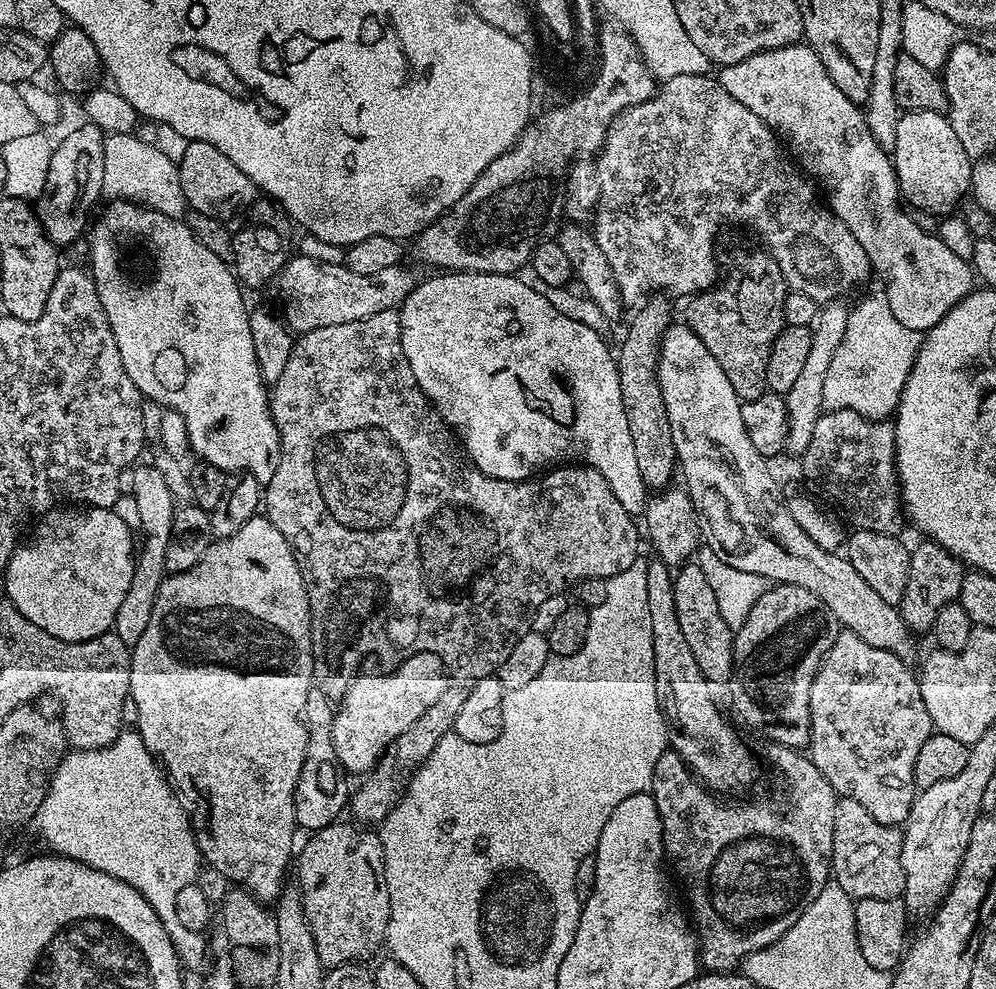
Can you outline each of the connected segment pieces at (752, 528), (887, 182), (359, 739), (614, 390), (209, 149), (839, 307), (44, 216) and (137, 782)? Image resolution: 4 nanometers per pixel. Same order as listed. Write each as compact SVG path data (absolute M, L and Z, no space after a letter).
M676 322L666 330L664 340L660 343L660 361L656 364L656 377L658 378L658 386L662 390L662 402L666 402L666 414L670 414L670 434L674 438L678 468L682 476L684 472L682 484L688 496L694 502L696 513L699 514L702 521L703 543L710 550L714 550L714 554L718 554L718 558L722 558L730 566L735 566L737 570L746 570L750 574L758 574L769 582L802 586L802 590L810 590L810 594L818 594L818 598L822 598L822 602L826 602L826 606L830 606L830 614L834 614L834 618L838 618L841 629L858 634L858 638L862 638L862 642L870 642L870 646L878 646L879 648L890 650L902 661L911 661L911 656L916 652L916 644L912 641L914 633L911 628L906 626L899 607L890 602L885 602L863 580L858 574L858 570L854 570L854 566L850 566L847 555L841 554L839 551L827 552L818 546L818 543L814 542L806 534L806 531L802 530L801 526L798 526L798 522L794 520L793 515L790 514L790 510L787 509L785 504L785 493L780 493L780 484L772 477L772 472L768 469L769 461L762 454L758 454L758 450L754 450L754 446L750 443L750 434L746 434L746 426L742 423L742 410L740 409L742 401L734 390L734 386L730 386L730 378L726 378L726 370L722 370L722 366L718 366L718 358L714 358L714 354L710 354L706 342L702 342L702 338L698 338L698 334L694 334L694 330L688 327L687 323Z
M807 43L759 52L742 62L725 64L719 72L718 79L726 94L734 94L734 98L738 98L746 110L754 110L754 114L758 114L758 118L762 118L762 122L766 122L766 126L770 126L787 145L795 163L819 185L822 192L824 187L828 195L828 207L836 217L846 222L846 230L850 230L850 234L858 238L858 246L866 250L866 258L872 264L873 273L877 277L880 275L884 283L882 291L890 302L890 310L894 310L894 318L898 318L902 326L910 326L910 330L923 334L942 322L945 314L973 291L974 273L971 263L942 246L939 235L923 232L918 222L914 222L911 211L906 210L902 203L896 166L889 153L878 146L874 134L870 134L868 123L864 121L863 111L854 102L850 102L850 98L838 90L838 86L834 86L834 78L826 74L826 66L822 66L818 54L814 54Z
M415 652L413 656L399 661L393 667L396 669L385 676L361 675L353 679L332 717L334 750L341 768L349 773L371 772L398 734L418 722L418 717L437 700L438 694L449 687L445 661L443 664L440 660L443 659L435 652Z
M450 272L432 274L429 280L421 279L415 290L400 305L400 337L402 350L406 354L406 362L410 362L410 370L414 370L414 378L418 386L427 396L432 407L440 413L444 423L458 437L472 465L482 474L499 480L527 480L533 474L547 469L549 466L560 466L565 462L575 462L598 470L602 478L606 478L606 486L614 490L614 498L622 502L629 514L636 518L643 513L648 503L650 490L642 482L642 473L638 471L638 461L634 454L634 438L630 438L630 426L626 423L626 410L622 406L622 386L620 372L616 368L616 356L608 349L605 337L599 332L590 330L590 326L582 326L582 322L574 322L566 318L566 314L558 314L550 302L540 293L539 287L527 284L516 274L503 276L493 272Z
M190 140L183 146L184 153L178 156L178 167L184 203L191 211L206 214L221 222L229 222L258 196L258 189L252 185L250 178L246 178L246 174L242 174L240 165L230 162L222 150L214 150L210 142Z
M832 301L821 307L820 314L816 324L813 325L813 336L811 338L809 357L806 358L805 367L801 369L800 377L796 377L794 385L788 392L784 394L786 400L787 416L788 416L788 433L786 434L786 442L784 443L784 452L790 454L793 452L796 458L803 456L806 446L810 446L810 437L814 434L815 423L824 412L824 403L822 402L823 385L826 382L826 373L830 368L831 359L834 356L838 345L842 342L842 337L846 332L846 322L850 313L849 307L843 305L843 301Z
M81 122L77 128L72 128L59 141L55 141L50 158L50 166L46 170L46 186L40 193L39 200L35 201L34 207L40 225L44 227L44 233L50 238L50 242L57 246L72 244L80 235L85 235L93 215L92 207L96 199L101 199L103 190L103 148L106 133L89 122Z
M121 731L120 736L110 746L94 750L72 750L65 755L56 768L56 773L48 781L48 793L38 810L34 828L49 844L53 853L77 860L88 868L110 874L126 882L146 898L162 922L170 942L180 953L180 962L185 969L200 970L204 964L204 936L194 930L186 930L178 922L174 902L182 886L197 883L202 871L200 847L192 822L176 791L168 782L168 777L152 751L142 742L139 732Z

